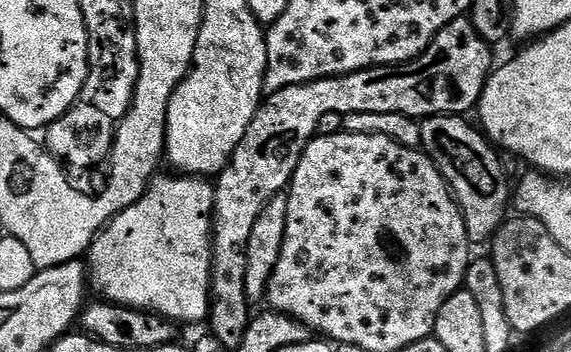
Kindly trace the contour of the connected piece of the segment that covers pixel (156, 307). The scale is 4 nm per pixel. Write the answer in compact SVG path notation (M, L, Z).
M201 176L154 177L145 195L119 212L87 251L92 285L110 304L148 311L173 324L204 323L210 314L214 183Z

